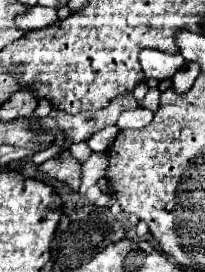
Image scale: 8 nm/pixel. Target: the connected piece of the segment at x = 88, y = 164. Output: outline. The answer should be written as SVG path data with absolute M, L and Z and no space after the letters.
M91 153L91 157L83 163L83 179L81 179L81 189L79 193L85 195L89 187L93 187L101 177L105 177L107 171L107 153Z

